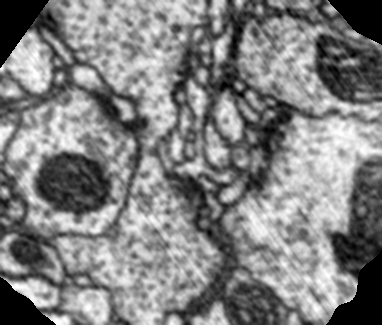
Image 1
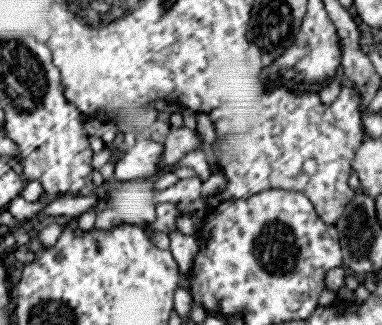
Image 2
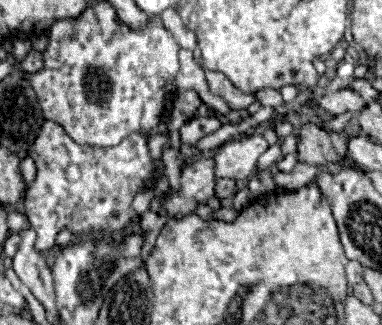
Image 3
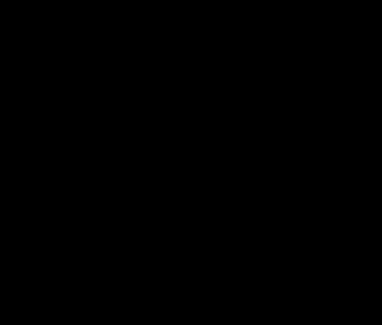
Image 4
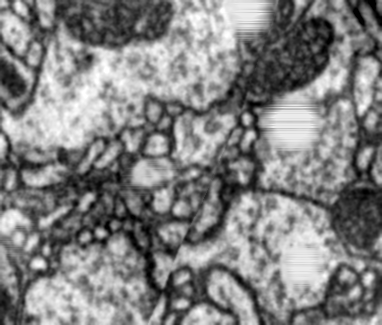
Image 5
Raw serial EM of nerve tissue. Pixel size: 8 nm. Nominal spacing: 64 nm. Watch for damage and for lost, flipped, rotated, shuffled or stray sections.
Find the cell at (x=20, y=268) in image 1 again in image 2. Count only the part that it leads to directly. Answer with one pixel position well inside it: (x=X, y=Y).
(x=365, y=246)

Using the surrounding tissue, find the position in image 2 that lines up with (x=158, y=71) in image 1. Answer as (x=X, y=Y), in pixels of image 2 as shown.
(x=136, y=243)

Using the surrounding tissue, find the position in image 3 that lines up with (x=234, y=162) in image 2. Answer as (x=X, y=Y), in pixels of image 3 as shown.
(x=148, y=168)

